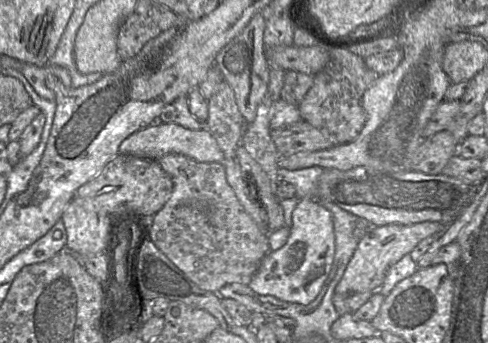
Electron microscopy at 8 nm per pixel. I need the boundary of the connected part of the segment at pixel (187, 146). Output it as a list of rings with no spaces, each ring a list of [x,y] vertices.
[[[152,124],[126,138],[119,146],[119,154],[154,160],[166,154],[180,154],[198,162],[224,165],[224,154],[206,127],[190,130],[177,124]]]

